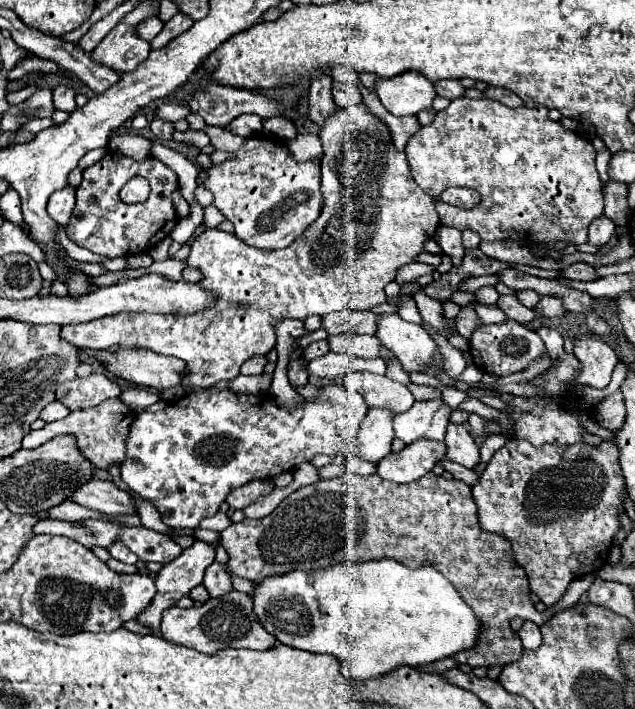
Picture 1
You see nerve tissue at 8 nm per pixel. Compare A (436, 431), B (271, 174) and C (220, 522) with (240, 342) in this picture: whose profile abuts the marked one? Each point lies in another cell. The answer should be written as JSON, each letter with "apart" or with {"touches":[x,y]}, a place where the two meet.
{"A":"apart","B":{"touches":[302,233]},"C":"apart"}

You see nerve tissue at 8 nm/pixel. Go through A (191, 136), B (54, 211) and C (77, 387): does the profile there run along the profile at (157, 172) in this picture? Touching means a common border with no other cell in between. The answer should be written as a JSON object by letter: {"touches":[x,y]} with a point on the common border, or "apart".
{"A":"apart","B":{"touches":[73,208]},"C":"apart"}

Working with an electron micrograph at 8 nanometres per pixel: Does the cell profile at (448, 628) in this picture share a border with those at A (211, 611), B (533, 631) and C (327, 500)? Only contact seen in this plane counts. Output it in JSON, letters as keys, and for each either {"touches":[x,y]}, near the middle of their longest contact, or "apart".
{"A":{"touches":[258,621]},"B":"apart","C":{"touches":[407,567]}}

